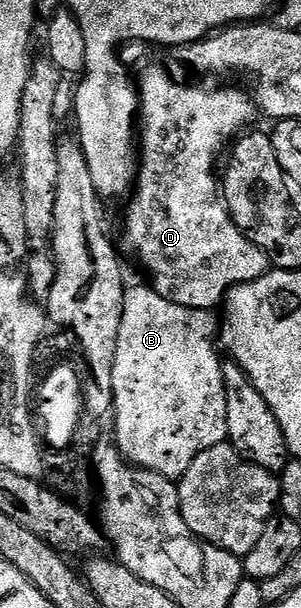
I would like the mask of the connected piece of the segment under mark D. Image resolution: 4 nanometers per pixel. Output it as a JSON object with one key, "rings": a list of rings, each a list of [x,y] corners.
{"rings":[[[148,65],[143,75],[139,78],[139,102],[141,107],[141,121],[137,126],[137,150],[141,157],[137,162],[137,177],[133,183],[133,193],[130,195],[131,203],[127,206],[127,219],[123,222],[123,242],[127,245],[127,250],[135,254],[135,258],[147,269],[150,285],[165,300],[173,300],[173,304],[181,304],[185,308],[197,308],[198,310],[214,311],[226,299],[227,293],[235,286],[240,286],[246,282],[252,282],[266,274],[269,269],[269,259],[267,253],[257,244],[253,244],[237,228],[237,224],[231,218],[231,213],[227,210],[227,204],[220,197],[221,182],[215,178],[215,165],[219,162],[219,153],[223,150],[223,145],[234,143],[248,129],[247,126],[257,115],[257,107],[254,97],[246,89],[243,90],[206,90],[203,86],[186,86],[183,82],[178,82],[169,71],[163,66]]]}

